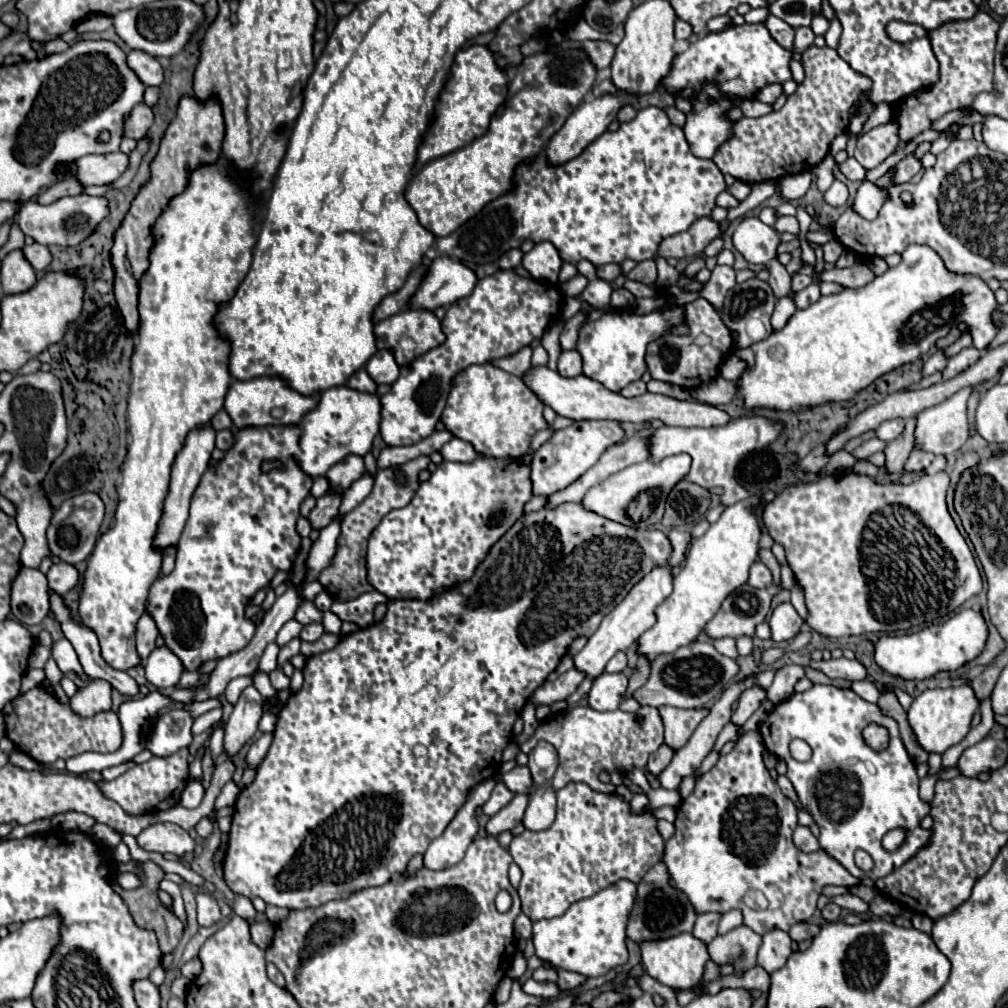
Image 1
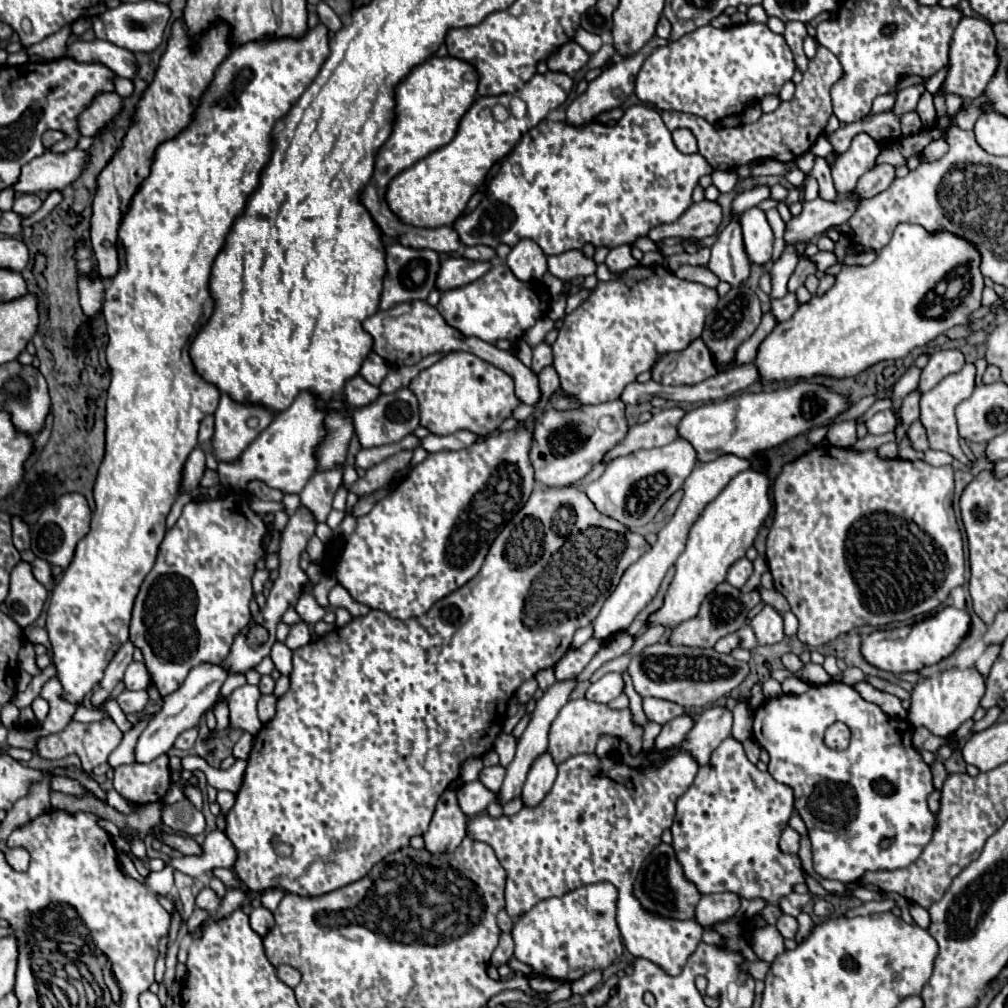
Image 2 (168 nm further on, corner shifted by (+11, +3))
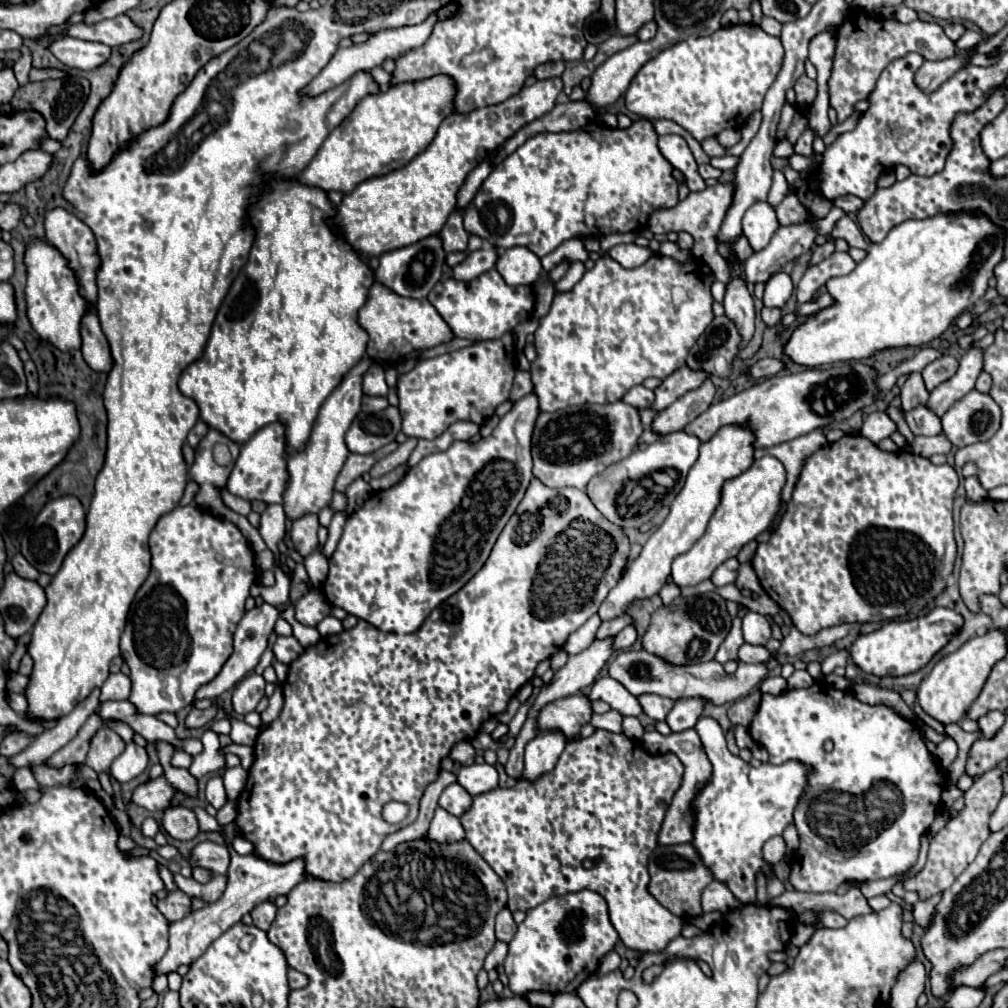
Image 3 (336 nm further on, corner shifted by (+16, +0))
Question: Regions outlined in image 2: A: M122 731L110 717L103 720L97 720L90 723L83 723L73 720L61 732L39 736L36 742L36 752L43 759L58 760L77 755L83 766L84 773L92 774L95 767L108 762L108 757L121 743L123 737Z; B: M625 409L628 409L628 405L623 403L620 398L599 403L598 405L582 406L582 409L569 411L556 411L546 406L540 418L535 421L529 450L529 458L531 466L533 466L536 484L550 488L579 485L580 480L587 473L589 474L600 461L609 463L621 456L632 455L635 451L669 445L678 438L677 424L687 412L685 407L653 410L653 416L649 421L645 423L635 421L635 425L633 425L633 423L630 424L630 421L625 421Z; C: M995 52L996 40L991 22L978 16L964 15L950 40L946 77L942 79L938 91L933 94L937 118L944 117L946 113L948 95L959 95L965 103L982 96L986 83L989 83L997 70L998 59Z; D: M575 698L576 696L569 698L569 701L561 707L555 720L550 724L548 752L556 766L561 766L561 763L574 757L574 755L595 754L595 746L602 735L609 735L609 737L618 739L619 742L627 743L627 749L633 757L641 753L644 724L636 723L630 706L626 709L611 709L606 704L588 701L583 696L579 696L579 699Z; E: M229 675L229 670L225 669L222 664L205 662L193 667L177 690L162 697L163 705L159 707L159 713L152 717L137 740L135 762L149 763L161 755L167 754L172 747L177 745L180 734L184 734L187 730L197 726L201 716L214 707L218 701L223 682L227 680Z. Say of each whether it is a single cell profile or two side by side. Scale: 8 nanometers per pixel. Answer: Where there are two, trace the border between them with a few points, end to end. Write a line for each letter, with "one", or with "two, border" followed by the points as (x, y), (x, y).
A: one
B: two, border (629, 423), (623, 438), (601, 457), (602, 460)
C: one
D: one
E: one

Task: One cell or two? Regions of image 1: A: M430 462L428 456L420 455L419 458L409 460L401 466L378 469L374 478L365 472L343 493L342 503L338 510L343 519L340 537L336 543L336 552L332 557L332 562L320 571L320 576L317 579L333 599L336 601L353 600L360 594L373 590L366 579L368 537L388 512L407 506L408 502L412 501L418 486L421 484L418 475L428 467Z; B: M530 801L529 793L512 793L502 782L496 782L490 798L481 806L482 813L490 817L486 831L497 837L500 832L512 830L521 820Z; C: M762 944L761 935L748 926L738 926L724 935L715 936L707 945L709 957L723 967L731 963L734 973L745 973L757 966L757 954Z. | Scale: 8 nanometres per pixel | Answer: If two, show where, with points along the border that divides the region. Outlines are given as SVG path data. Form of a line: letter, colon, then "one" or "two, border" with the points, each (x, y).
A: two, border (373, 478), (369, 493), (343, 517)
B: two, border (514, 793), (511, 799), (490, 817)
C: one

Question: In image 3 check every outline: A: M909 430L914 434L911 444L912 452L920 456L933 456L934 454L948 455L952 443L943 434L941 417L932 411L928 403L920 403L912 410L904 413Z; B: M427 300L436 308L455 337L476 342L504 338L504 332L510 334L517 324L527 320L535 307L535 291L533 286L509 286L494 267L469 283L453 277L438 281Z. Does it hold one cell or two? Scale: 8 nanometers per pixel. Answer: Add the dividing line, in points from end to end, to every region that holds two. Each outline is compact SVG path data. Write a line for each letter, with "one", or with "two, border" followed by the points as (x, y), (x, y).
A: two, border (942, 434), (917, 435), (915, 437)
B: one

